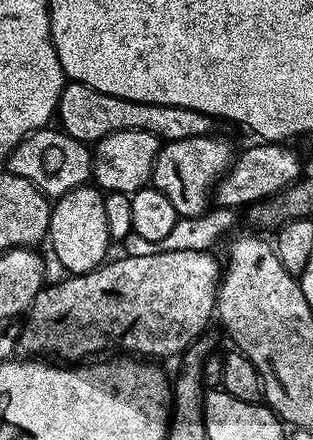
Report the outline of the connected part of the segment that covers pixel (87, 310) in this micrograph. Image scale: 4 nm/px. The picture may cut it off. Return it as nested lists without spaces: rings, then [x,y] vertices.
[[[162,251],[149,253],[149,257],[124,254],[123,259],[112,258],[84,275],[63,277],[67,279],[60,283],[48,282],[37,293],[26,316],[23,347],[27,351],[24,352],[31,357],[50,357],[67,365],[79,365],[98,356],[95,354],[102,349],[103,339],[111,335],[112,341],[123,350],[120,352],[135,357],[159,361],[162,355],[178,356],[206,332],[203,330],[207,322],[216,314],[221,263],[213,256],[211,251]]]

